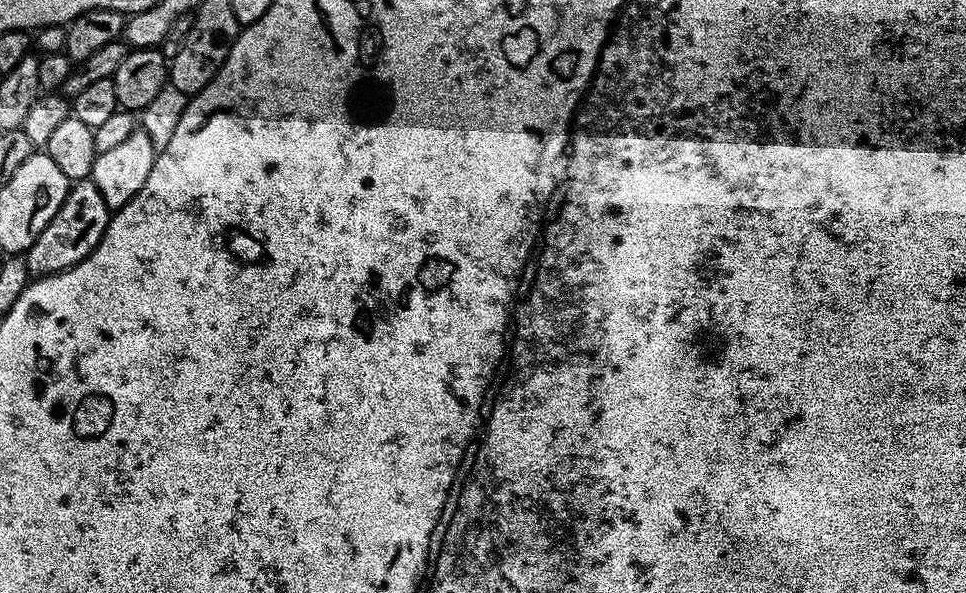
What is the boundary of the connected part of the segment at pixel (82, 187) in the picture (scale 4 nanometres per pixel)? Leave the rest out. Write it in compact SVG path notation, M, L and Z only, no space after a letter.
M91 178L75 181L69 187L62 206L58 206L58 214L50 218L50 226L38 234L34 246L26 253L28 270L33 277L52 276L56 272L65 272L82 262L98 246L102 234L110 219L110 209L98 194L98 186L94 186Z

